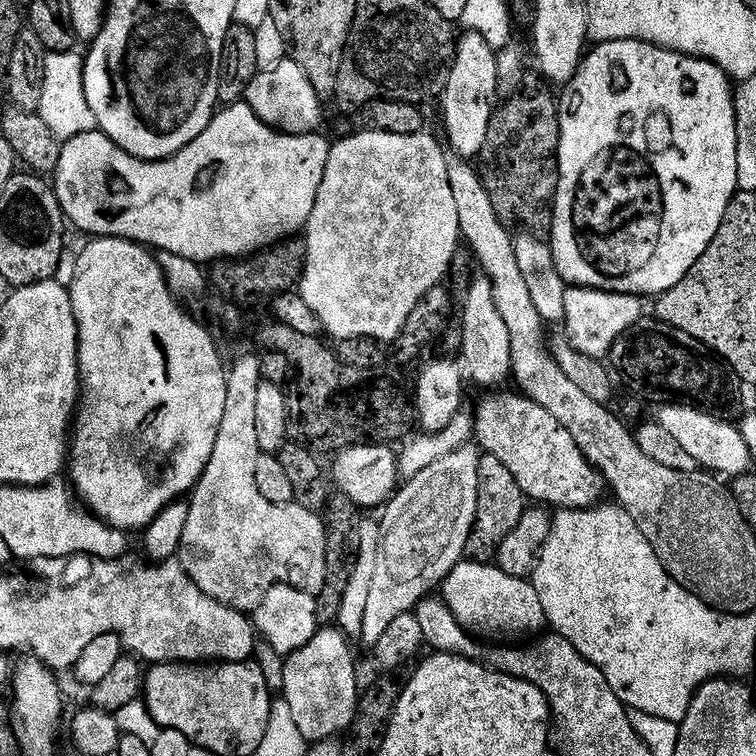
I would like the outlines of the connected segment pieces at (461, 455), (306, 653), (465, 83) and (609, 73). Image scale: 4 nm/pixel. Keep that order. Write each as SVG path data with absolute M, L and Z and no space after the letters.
M472 444L442 456L430 466L407 479L401 488L383 507L381 520L378 520L380 545L374 566L374 579L370 581L370 595L366 601L366 614L362 618L362 634L359 639L374 646L383 632L401 614L413 611L417 604L431 597L432 592L443 585L444 579L452 573L454 566L465 559L464 551L470 530L477 518L478 486L481 451Z
M324 626L314 638L292 653L284 662L282 699L290 706L302 738L309 742L331 740L347 733L356 713L356 660L352 657L349 637L336 626Z
M465 31L463 35L456 41L456 56L452 59L446 90L438 107L444 111L444 128L448 131L447 147L451 151L453 148L457 157L468 158L479 157L483 153L492 114L498 107L496 94L501 89L496 61L498 52L478 33Z
M615 40L596 44L580 62L580 69L563 89L564 97L558 100L560 114L560 145L556 161L560 177L556 183L556 201L552 203L550 247L554 266L565 285L597 292L614 292L617 297L634 296L659 298L669 292L706 254L706 246L714 242L722 218L736 197L738 182L738 126L736 125L736 97L734 84L714 62L699 60L696 56L684 56L681 52L671 52L641 40Z

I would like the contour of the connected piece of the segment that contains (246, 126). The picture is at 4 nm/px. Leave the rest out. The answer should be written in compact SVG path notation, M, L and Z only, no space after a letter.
M246 102L239 104L229 104L221 107L213 115L212 120L194 138L194 142L187 144L182 150L178 150L174 155L167 156L165 160L139 160L137 156L131 156L124 152L120 147L102 131L83 132L74 138L63 141L68 147L68 152L61 152L64 162L58 162L55 173L60 176L60 188L64 188L64 198L60 201L60 209L64 211L67 223L88 233L86 235L94 238L103 238L106 236L116 236L119 240L132 240L136 244L142 244L157 253L168 251L170 254L181 255L182 258L190 259L198 265L208 266L213 262L221 260L239 260L247 258L257 252L264 251L265 248L271 248L272 245L281 243L297 234L303 233L308 227L310 213L314 210L314 201L318 198L318 186L322 186L322 174L326 174L326 158L330 140L321 134L311 136L291 136L285 132L278 132L276 129L266 126L250 110Z

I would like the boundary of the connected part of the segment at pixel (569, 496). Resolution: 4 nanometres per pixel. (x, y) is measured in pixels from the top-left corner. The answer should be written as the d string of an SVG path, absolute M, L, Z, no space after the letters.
M523 394L515 395L506 397L504 404L484 400L474 409L475 443L514 474L514 482L522 486L529 501L552 510L597 507L605 499L606 485L586 454L582 454L578 442L574 442L570 430L542 410L538 402Z

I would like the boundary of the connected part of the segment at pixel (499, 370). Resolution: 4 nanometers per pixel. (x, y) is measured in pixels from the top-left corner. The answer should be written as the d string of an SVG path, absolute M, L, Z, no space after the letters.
M483 274L477 276L469 286L462 306L460 354L464 358L462 364L470 380L472 378L482 386L494 386L507 381L511 375L510 332L502 314L498 313L488 277Z

